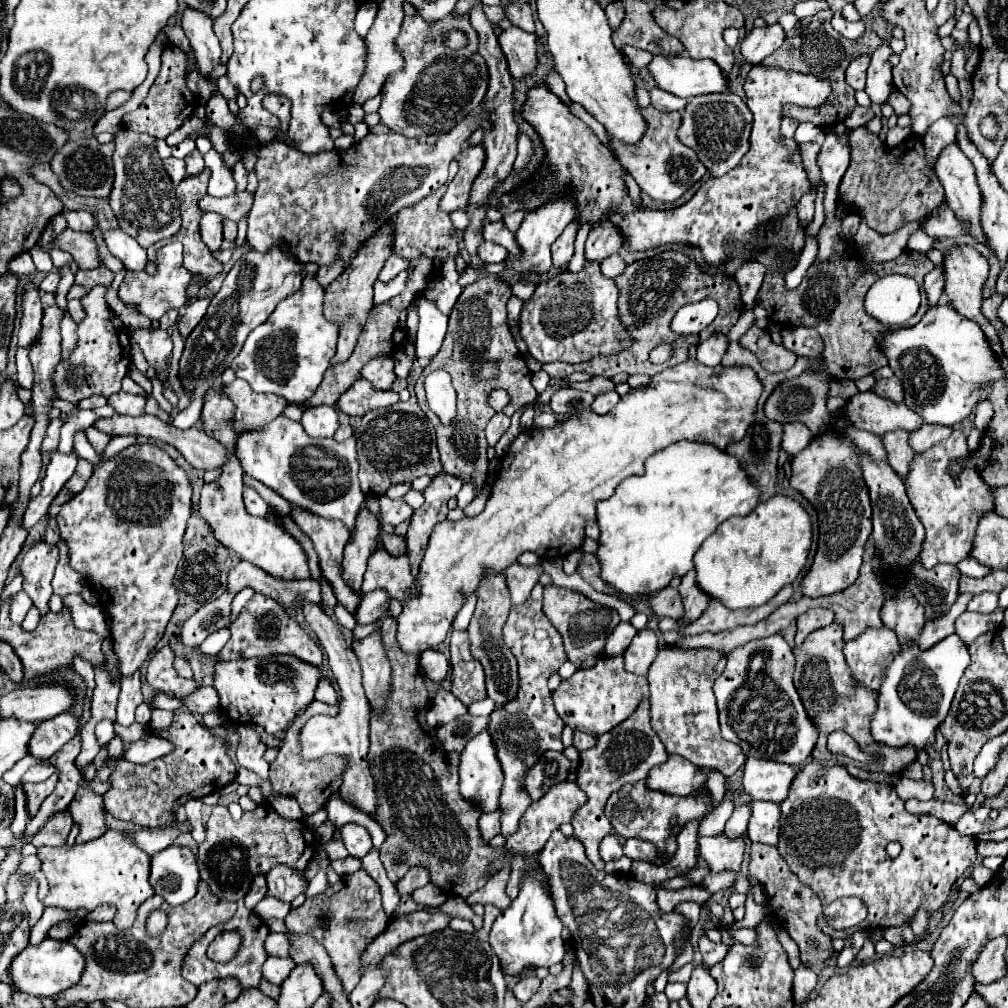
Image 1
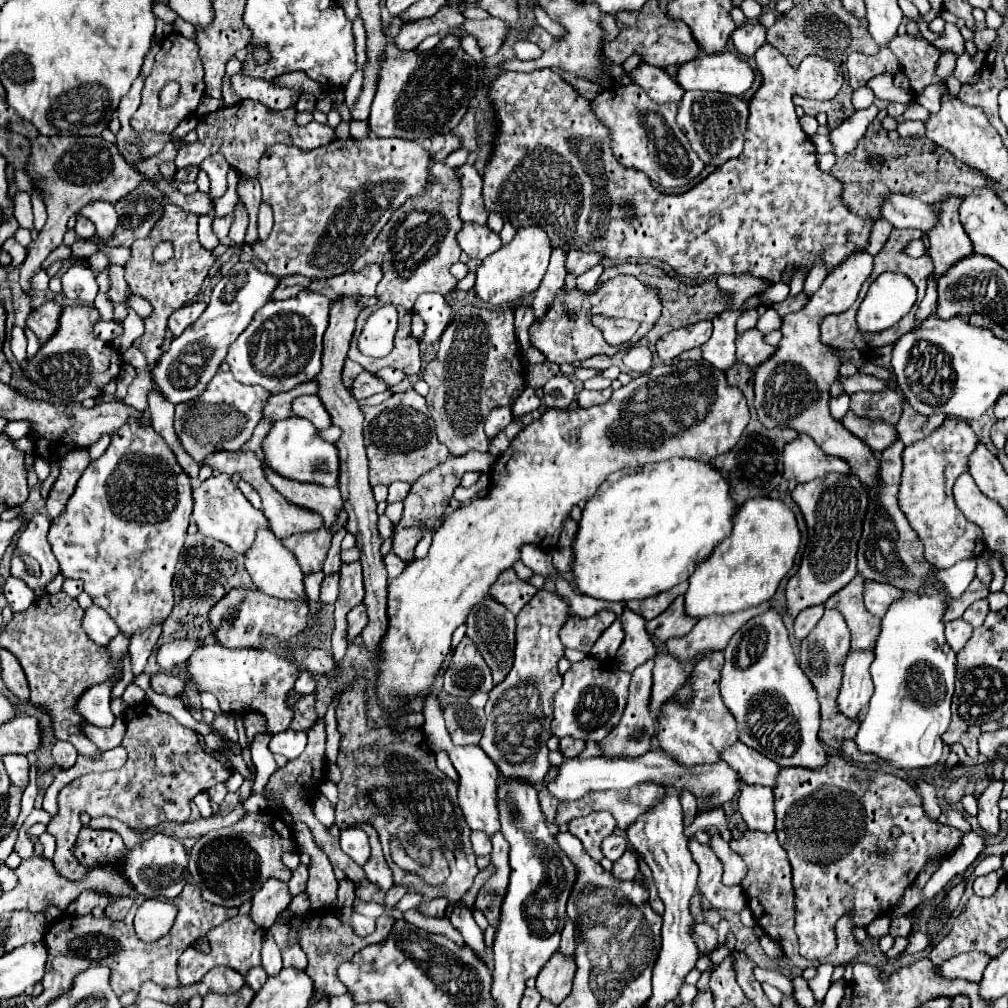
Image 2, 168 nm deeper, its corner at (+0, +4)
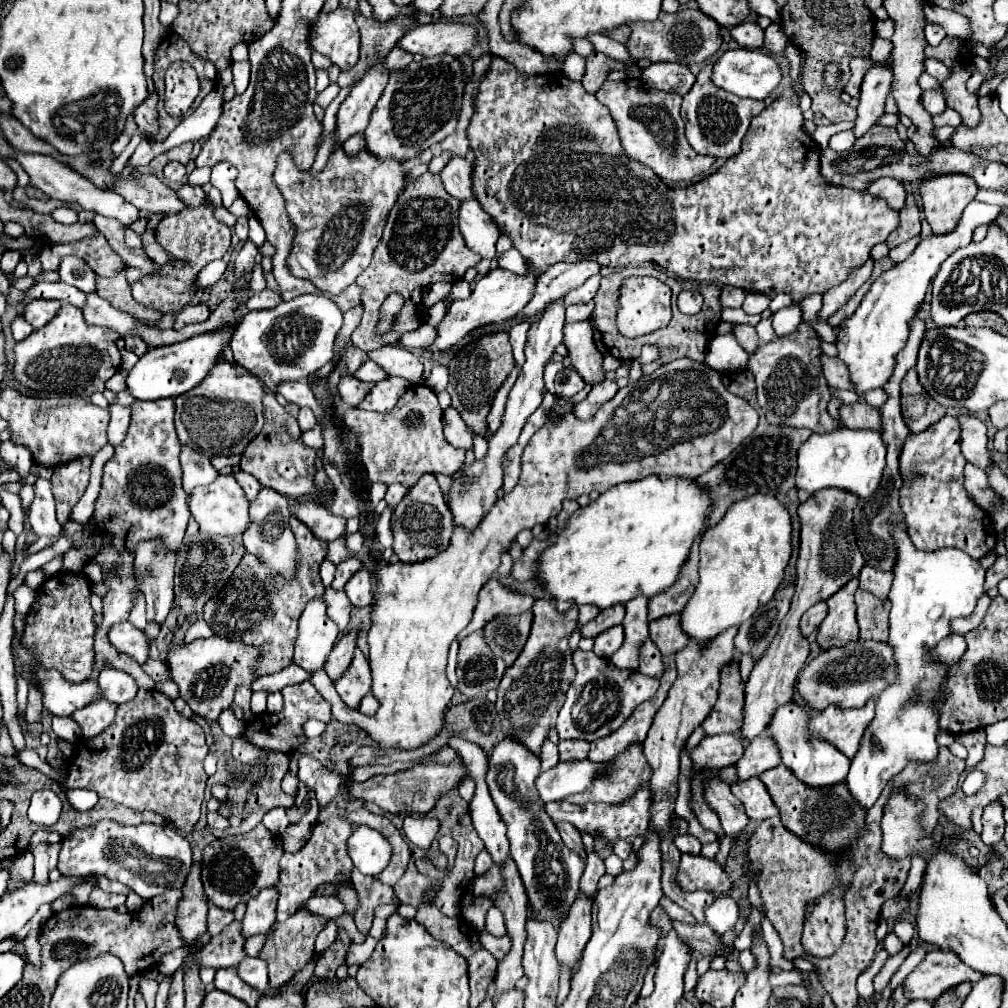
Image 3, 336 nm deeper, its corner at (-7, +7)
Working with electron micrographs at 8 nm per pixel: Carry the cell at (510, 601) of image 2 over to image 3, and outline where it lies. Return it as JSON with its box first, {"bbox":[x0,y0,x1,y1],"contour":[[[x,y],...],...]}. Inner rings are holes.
{"bbox":[457,578,535,640],"contour":[[[491,578],[479,592],[479,602],[473,610],[473,620],[469,626],[457,636],[457,640],[463,640],[471,632],[481,632],[483,626],[493,620],[495,616],[513,616],[513,614],[523,614],[531,610],[535,598],[529,594],[515,592],[507,586],[503,586],[497,578]]]}

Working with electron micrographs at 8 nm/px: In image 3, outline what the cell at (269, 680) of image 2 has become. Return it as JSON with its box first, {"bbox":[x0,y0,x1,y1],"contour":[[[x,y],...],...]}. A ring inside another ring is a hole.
{"bbox":[167,636,259,720],"contour":[[[211,636],[177,646],[169,652],[167,664],[175,684],[179,686],[181,698],[191,706],[191,710],[201,718],[217,720],[219,712],[233,702],[235,690],[239,686],[251,688],[251,684],[257,680],[255,664],[259,664],[259,654],[257,648],[251,648],[239,640],[231,642],[219,636]]]}

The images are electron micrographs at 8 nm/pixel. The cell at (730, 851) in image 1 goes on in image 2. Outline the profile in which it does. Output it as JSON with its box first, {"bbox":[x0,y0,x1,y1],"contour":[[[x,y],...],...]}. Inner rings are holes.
{"bbox":[688,839,746,913],"contour":[[[696,839],[688,843],[692,859],[700,869],[698,891],[708,899],[716,909],[728,909],[740,913],[746,907],[746,899],[740,889],[728,889],[722,883],[722,863],[716,859],[716,853],[708,845],[700,845]]]}

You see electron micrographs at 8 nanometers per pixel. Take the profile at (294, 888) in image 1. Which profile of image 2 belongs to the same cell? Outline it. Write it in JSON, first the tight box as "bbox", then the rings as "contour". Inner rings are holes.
{"bbox":[250,879,292,931],"contour":[[[268,879],[268,883],[264,883],[250,901],[252,903],[250,919],[260,929],[266,931],[272,927],[278,913],[290,905],[290,901],[292,901],[292,897],[288,895],[288,887],[282,881]]]}

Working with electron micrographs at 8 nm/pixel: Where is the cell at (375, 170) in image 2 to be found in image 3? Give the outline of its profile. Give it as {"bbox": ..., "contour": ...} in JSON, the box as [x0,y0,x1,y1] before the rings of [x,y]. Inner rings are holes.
{"bbox":[273,150,407,294],"contour":[[[339,150],[329,156],[321,172],[311,174],[311,170],[297,168],[291,160],[291,154],[283,152],[283,156],[277,160],[273,180],[283,194],[287,216],[295,228],[295,242],[291,244],[291,252],[287,256],[289,272],[293,272],[295,278],[311,280],[319,290],[339,294],[343,288],[353,284],[355,278],[369,266],[371,254],[381,240],[387,216],[407,182],[407,170],[405,162],[399,160],[379,160],[379,156],[371,156],[365,150],[355,156],[347,156],[345,150]]]}

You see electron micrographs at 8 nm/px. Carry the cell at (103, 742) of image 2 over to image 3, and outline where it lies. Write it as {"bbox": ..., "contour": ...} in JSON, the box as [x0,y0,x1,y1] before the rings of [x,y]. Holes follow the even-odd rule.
{"bbox":[52,716,82,744],"contour":[[[54,716],[52,719],[52,730],[58,737],[72,744],[82,737],[80,727],[70,717]]]}

